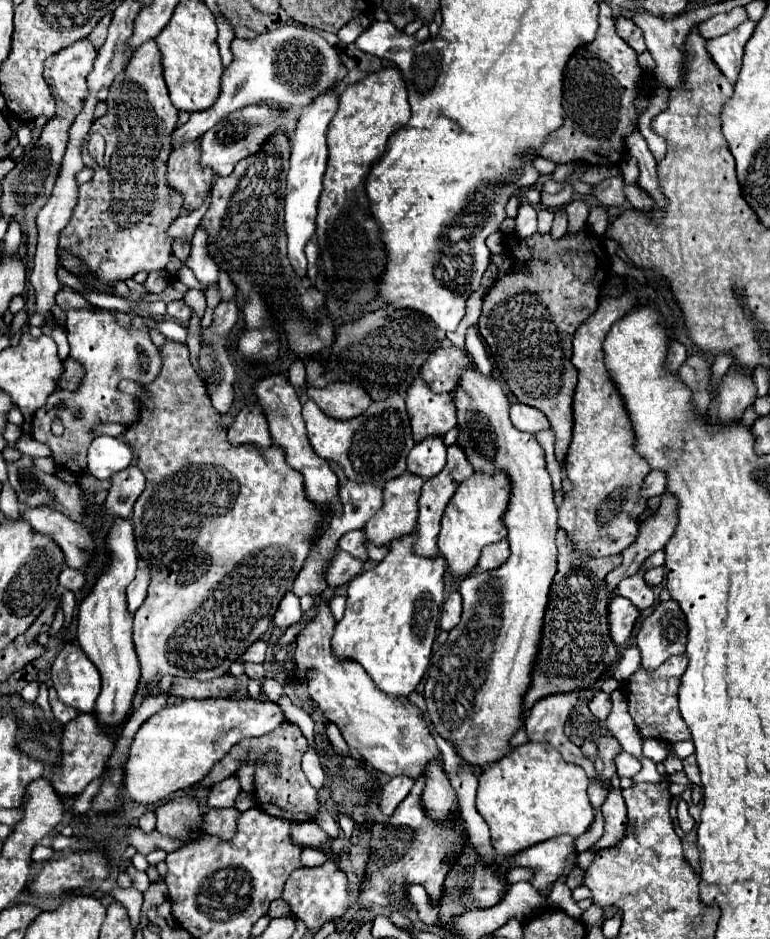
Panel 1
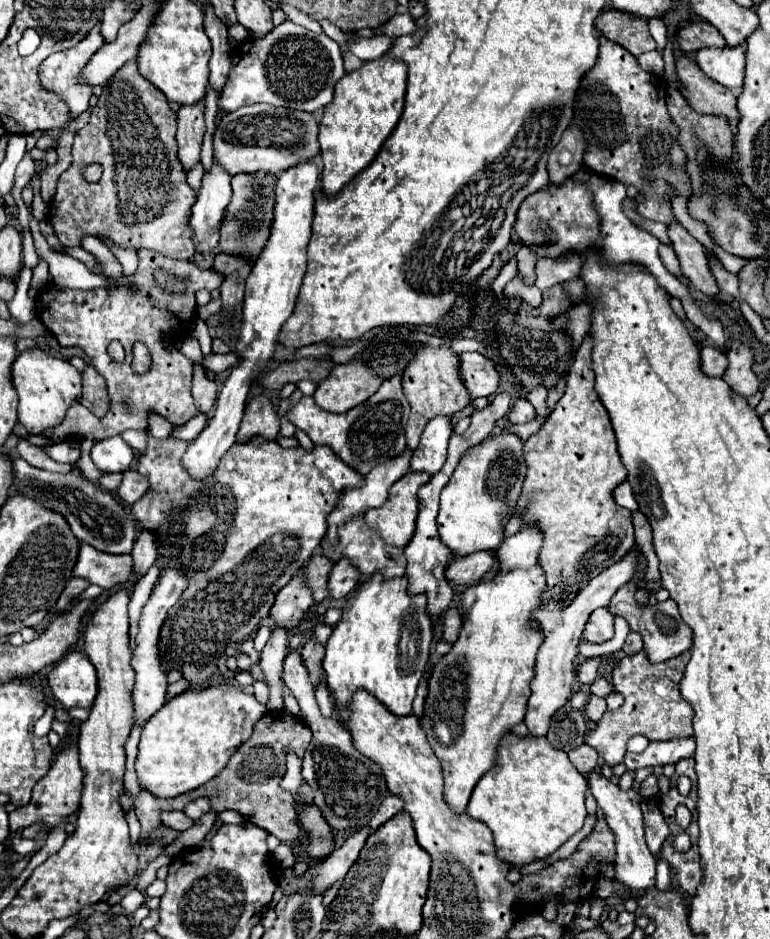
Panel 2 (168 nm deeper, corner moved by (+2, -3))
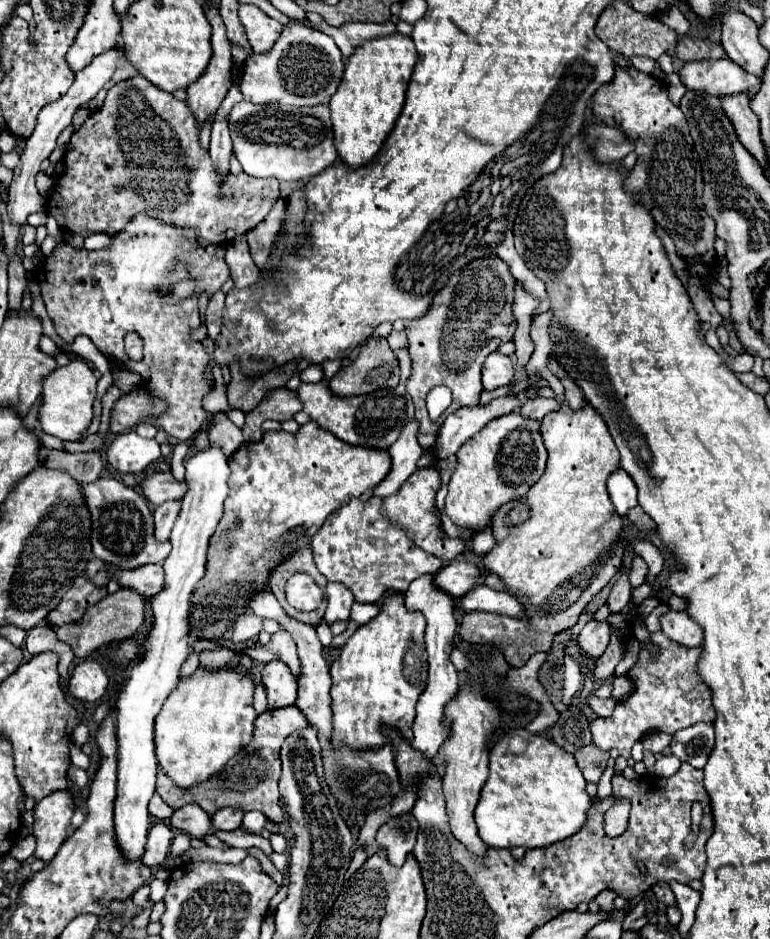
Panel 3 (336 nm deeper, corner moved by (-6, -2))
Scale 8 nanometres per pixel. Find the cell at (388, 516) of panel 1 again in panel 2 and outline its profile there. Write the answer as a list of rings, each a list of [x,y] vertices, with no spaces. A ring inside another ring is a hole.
[[[408,472],[390,488],[388,500],[380,508],[370,508],[364,518],[368,526],[374,526],[374,532],[382,536],[386,544],[404,548],[416,528],[418,500],[416,492],[430,480],[426,472]]]

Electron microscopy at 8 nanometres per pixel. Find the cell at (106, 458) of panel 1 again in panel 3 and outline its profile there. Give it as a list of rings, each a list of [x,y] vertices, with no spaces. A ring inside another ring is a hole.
[[[132,429],[108,445],[106,459],[122,473],[142,473],[160,459],[160,445],[156,439],[144,439]]]

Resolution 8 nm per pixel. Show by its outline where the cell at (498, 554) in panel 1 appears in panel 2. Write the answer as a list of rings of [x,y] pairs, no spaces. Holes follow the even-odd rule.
[[[478,552],[478,554],[468,554],[462,558],[452,560],[446,566],[446,580],[450,584],[460,584],[460,586],[470,586],[480,582],[480,578],[492,568],[494,564],[494,554],[492,552]]]

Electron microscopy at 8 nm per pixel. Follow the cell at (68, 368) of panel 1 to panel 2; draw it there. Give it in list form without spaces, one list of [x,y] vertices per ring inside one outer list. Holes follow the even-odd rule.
[[[90,366],[84,372],[80,404],[86,406],[98,418],[104,418],[104,414],[110,408],[110,396],[106,390],[106,380],[102,380],[102,376]]]

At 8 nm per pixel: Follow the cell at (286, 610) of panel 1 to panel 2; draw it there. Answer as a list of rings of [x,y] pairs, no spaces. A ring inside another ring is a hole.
[[[272,628],[272,636],[266,644],[266,648],[260,654],[260,670],[264,676],[264,682],[270,688],[270,698],[266,702],[268,710],[280,710],[282,708],[282,696],[284,696],[284,682],[282,682],[282,662],[288,654],[288,632],[282,628]]]

